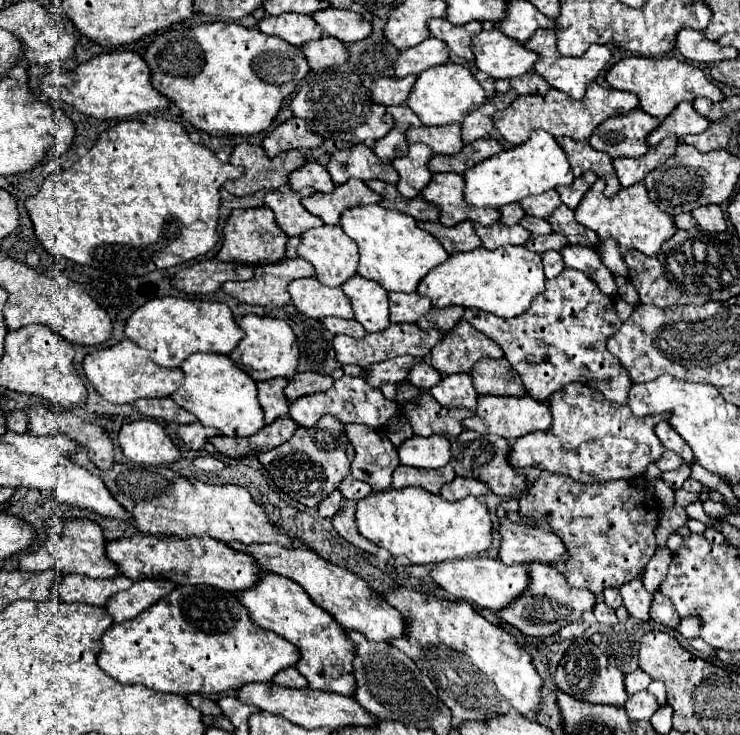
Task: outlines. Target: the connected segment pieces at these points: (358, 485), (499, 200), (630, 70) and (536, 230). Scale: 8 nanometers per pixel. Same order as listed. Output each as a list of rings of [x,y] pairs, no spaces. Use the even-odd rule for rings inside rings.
[[[346,477],[342,483],[340,483],[340,493],[346,497],[346,499],[356,499],[356,501],[360,501],[360,499],[364,499],[364,497],[368,497],[370,493],[372,493],[372,487],[368,485],[368,483],[364,483],[364,481],[358,481],[358,479],[354,479],[354,477]]]
[[[540,129],[532,133],[528,143],[506,149],[504,153],[488,157],[478,165],[474,165],[472,169],[468,169],[464,173],[464,181],[466,181],[464,197],[470,205],[476,205],[476,207],[486,207],[486,205],[504,207],[508,203],[522,201],[530,195],[540,195],[560,185],[572,185],[574,179],[576,177],[570,171],[570,163],[564,149],[558,145],[558,141],[550,133]]]
[[[626,57],[606,73],[606,81],[610,87],[636,93],[640,99],[640,109],[652,117],[658,117],[660,121],[666,119],[684,99],[694,101],[698,97],[706,97],[714,103],[724,101],[724,93],[704,75],[700,67],[674,57]]]
[[[526,215],[522,225],[532,233],[532,235],[550,235],[552,233],[552,227],[548,225],[546,219],[540,219],[540,217],[530,217]]]

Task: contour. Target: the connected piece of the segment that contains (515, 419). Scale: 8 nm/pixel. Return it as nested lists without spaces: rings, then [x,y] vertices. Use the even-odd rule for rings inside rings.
[[[480,395],[478,397],[478,409],[476,415],[464,421],[466,429],[472,429],[476,433],[488,435],[500,435],[514,443],[518,437],[532,433],[532,431],[546,431],[552,425],[552,415],[548,409],[548,403],[540,403],[530,395],[524,397],[492,397],[492,395]]]

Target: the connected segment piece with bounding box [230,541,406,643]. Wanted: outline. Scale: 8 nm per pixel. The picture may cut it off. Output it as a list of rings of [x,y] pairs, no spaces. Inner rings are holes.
[[[238,541],[230,543],[232,549],[236,551],[246,551],[252,553],[256,557],[256,561],[260,561],[264,571],[272,571],[278,575],[284,575],[292,581],[296,581],[298,585],[304,587],[304,591],[312,597],[312,601],[316,605],[320,605],[322,609],[330,611],[332,617],[348,631],[358,631],[362,633],[368,641],[382,641],[382,643],[390,643],[396,637],[404,637],[406,633],[406,621],[404,615],[386,603],[386,599],[374,591],[370,587],[368,581],[364,581],[362,577],[358,577],[356,573],[338,567],[322,557],[318,557],[314,551],[310,551],[308,547],[294,547],[294,549],[284,549],[276,543],[268,543],[268,545],[240,545]]]

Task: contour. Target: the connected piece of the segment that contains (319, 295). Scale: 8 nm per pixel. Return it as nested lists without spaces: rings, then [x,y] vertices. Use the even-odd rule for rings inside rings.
[[[296,279],[288,285],[288,293],[292,297],[292,303],[302,311],[304,315],[312,319],[324,319],[324,317],[342,317],[342,319],[354,319],[352,305],[348,297],[344,295],[342,287],[326,287],[320,285],[320,281],[312,279]]]

